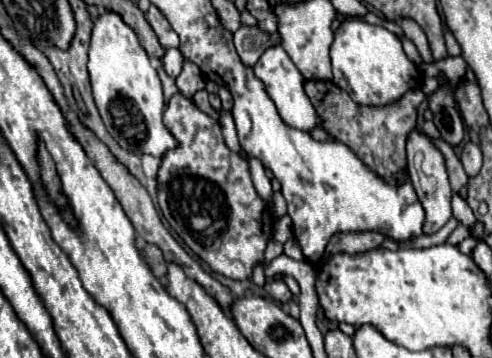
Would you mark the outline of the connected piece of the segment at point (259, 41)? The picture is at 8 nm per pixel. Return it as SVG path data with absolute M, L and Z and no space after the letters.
M240 27L236 33L234 33L234 47L238 51L238 57L240 61L246 65L246 67L252 67L258 57L272 45L278 45L280 43L280 37L278 33L274 35L268 35L264 33L262 29L258 27Z

